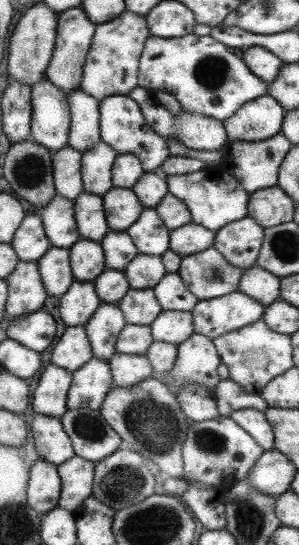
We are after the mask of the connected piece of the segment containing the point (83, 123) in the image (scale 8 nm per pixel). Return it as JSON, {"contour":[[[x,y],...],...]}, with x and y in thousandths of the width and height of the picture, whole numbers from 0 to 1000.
{"contour":[[[261,161],[221,176],[234,209],[224,266],[254,277],[291,277],[331,262],[331,185]]]}

